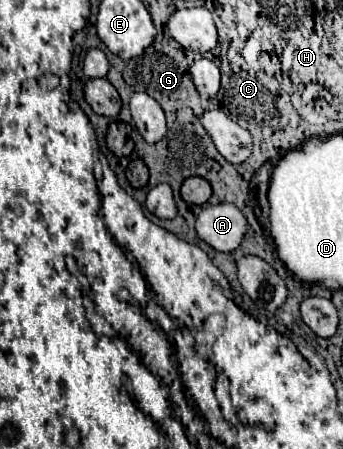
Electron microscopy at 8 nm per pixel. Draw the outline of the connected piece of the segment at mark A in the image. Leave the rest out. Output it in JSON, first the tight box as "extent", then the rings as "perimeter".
{"extent":[195,203,249,253],"perimeter":[[[219,203],[219,205],[205,207],[197,215],[195,229],[197,235],[203,241],[207,241],[213,249],[229,253],[241,245],[249,225],[243,211],[237,205]]]}

